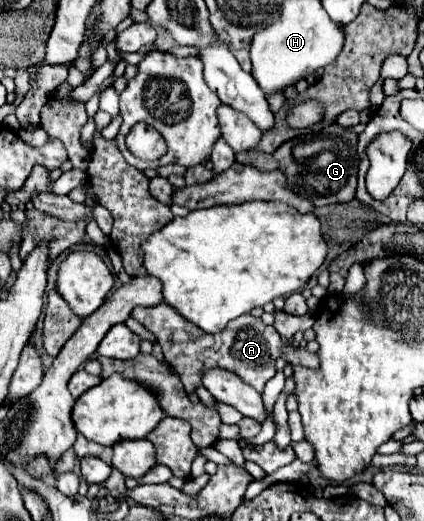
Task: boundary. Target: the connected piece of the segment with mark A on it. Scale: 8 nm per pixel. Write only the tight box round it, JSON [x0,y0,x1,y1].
[132,303,318,393]

